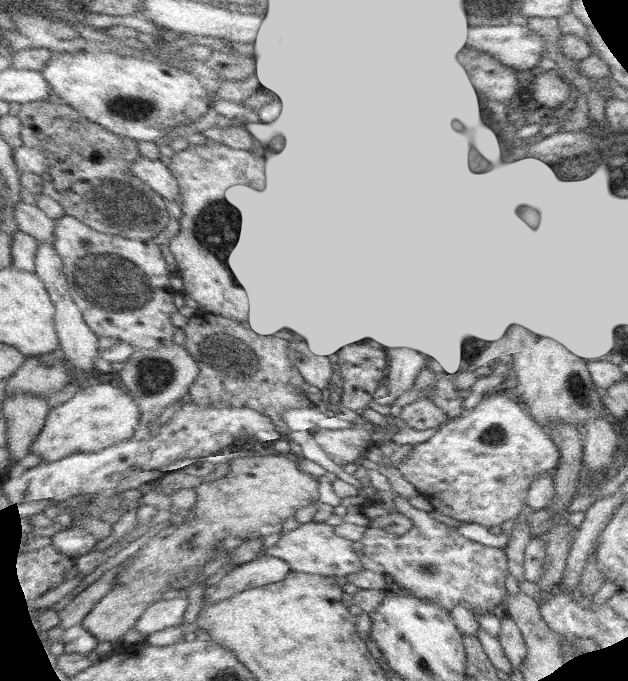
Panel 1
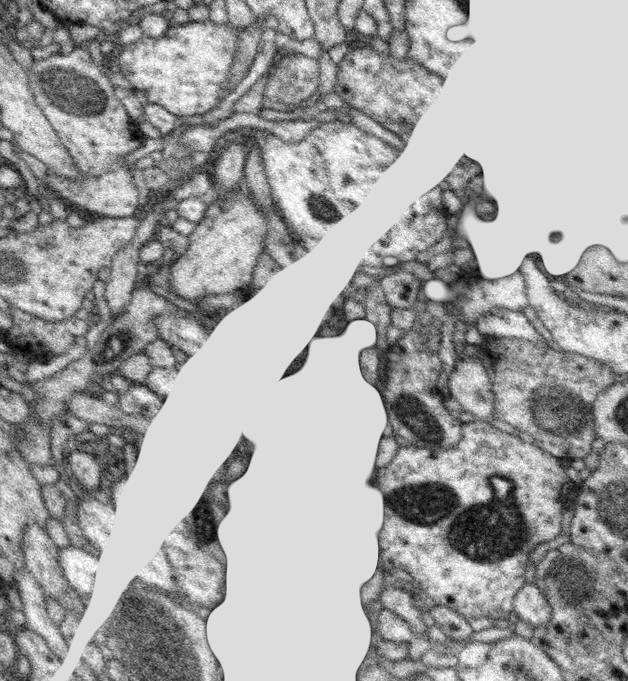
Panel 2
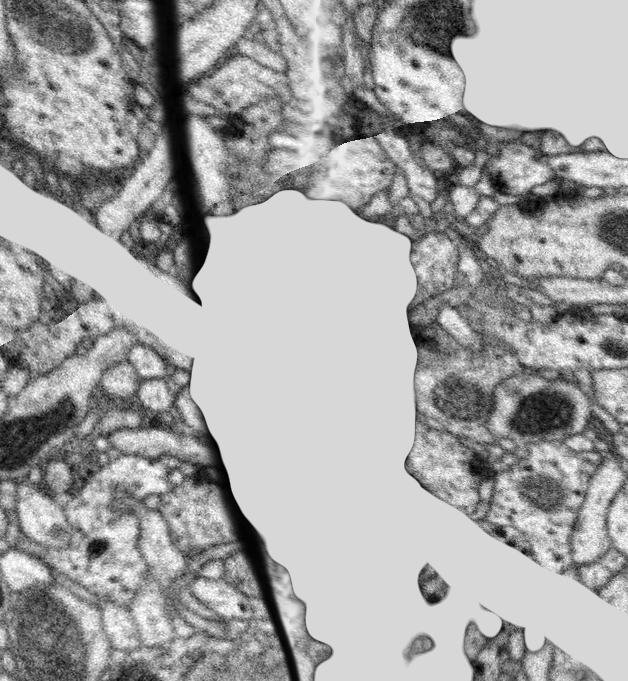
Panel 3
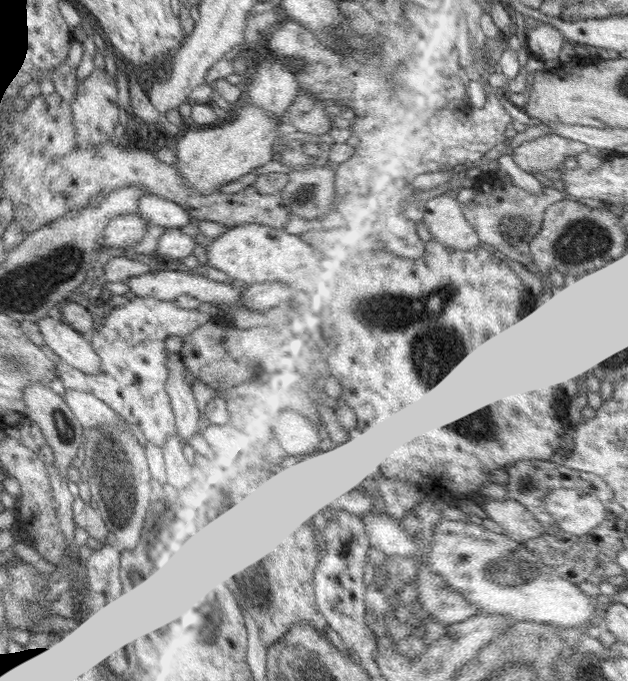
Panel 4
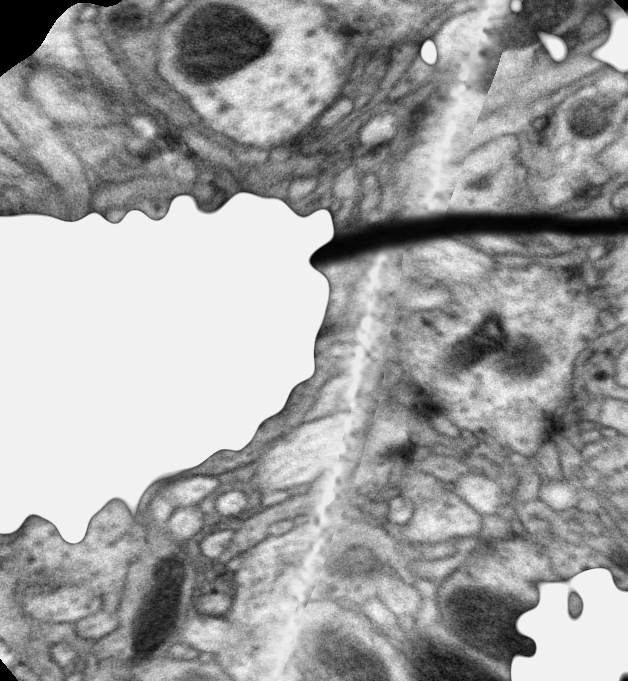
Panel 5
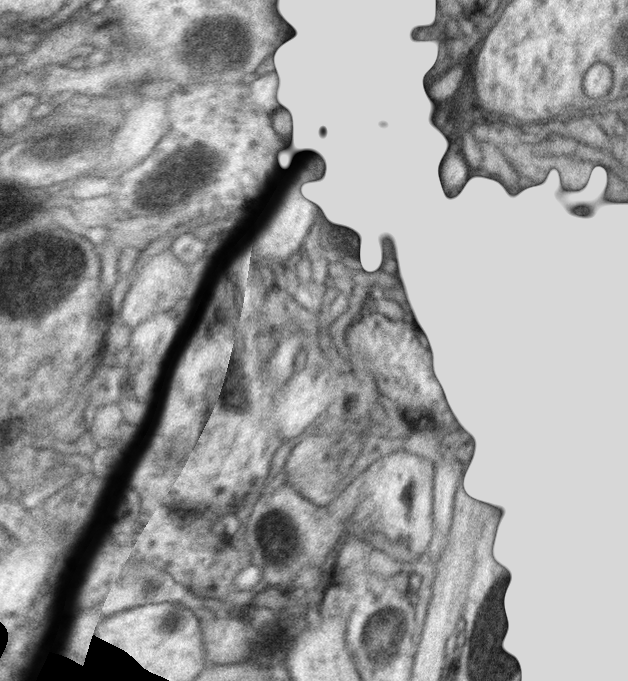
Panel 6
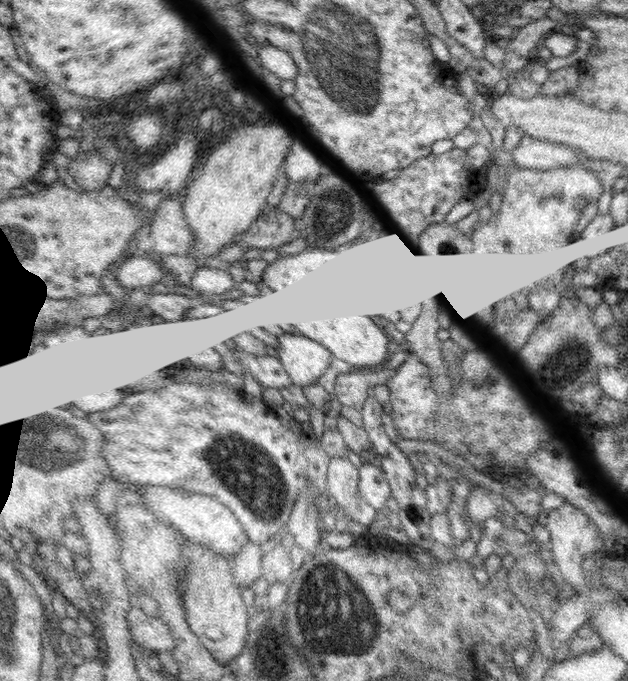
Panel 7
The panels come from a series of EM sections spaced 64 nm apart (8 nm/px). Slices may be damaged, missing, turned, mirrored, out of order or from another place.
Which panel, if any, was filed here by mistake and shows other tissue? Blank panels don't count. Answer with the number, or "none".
none

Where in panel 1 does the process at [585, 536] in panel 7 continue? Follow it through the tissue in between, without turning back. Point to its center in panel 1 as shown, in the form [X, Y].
[155, 174]

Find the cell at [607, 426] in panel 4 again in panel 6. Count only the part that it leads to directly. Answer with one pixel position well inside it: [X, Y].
[175, 540]

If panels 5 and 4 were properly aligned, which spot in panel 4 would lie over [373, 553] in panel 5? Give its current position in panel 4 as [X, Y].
[180, 424]

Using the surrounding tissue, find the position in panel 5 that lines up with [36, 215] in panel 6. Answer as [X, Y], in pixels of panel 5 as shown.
[443, 651]

